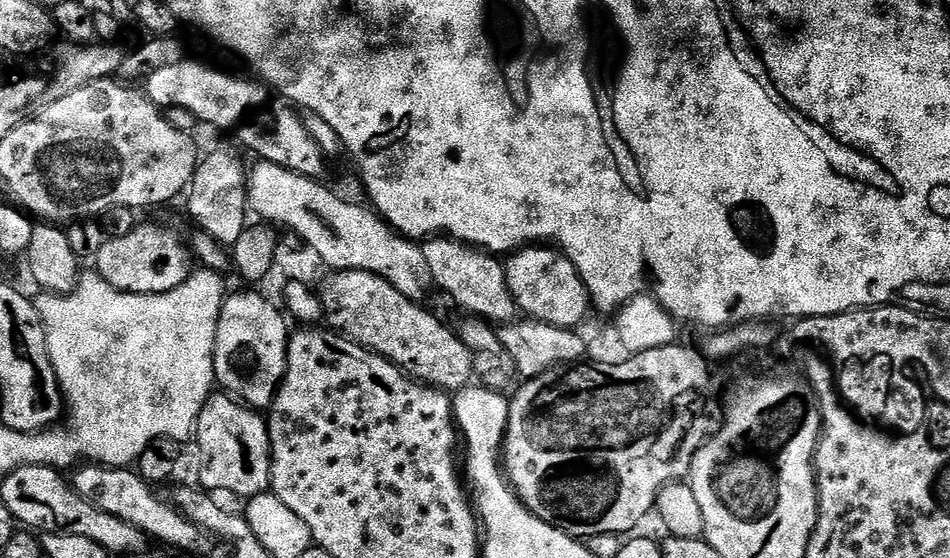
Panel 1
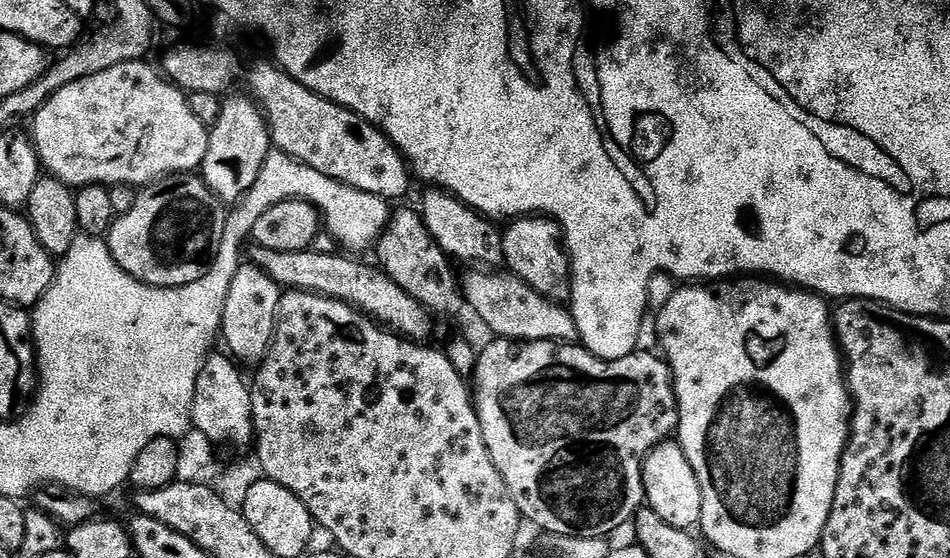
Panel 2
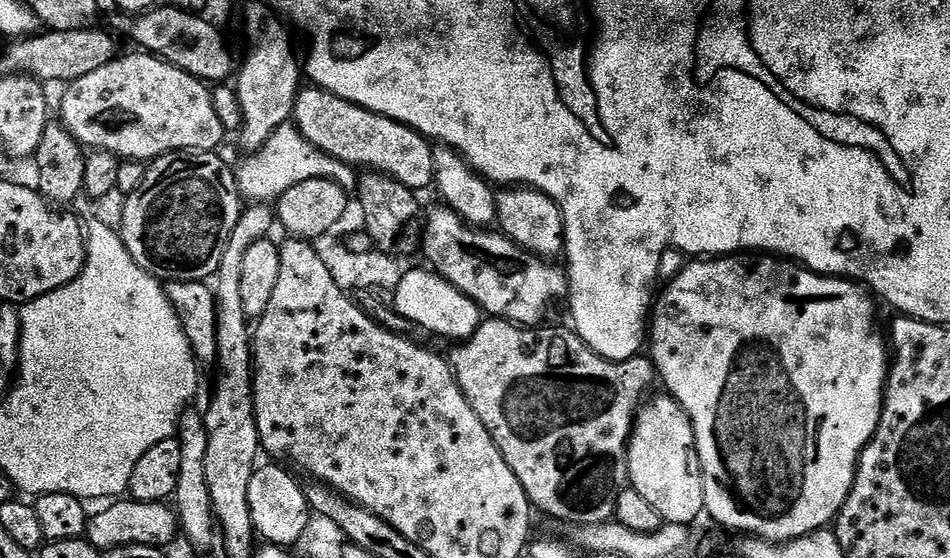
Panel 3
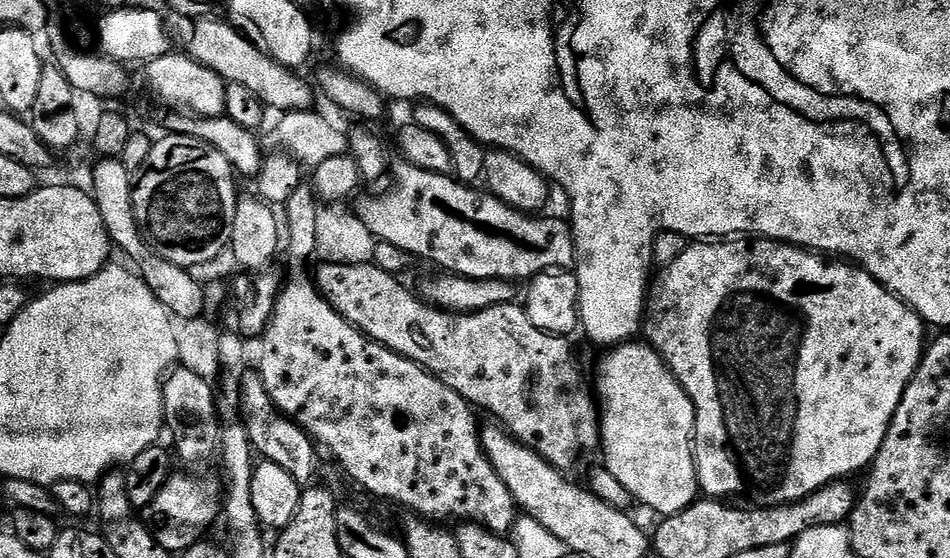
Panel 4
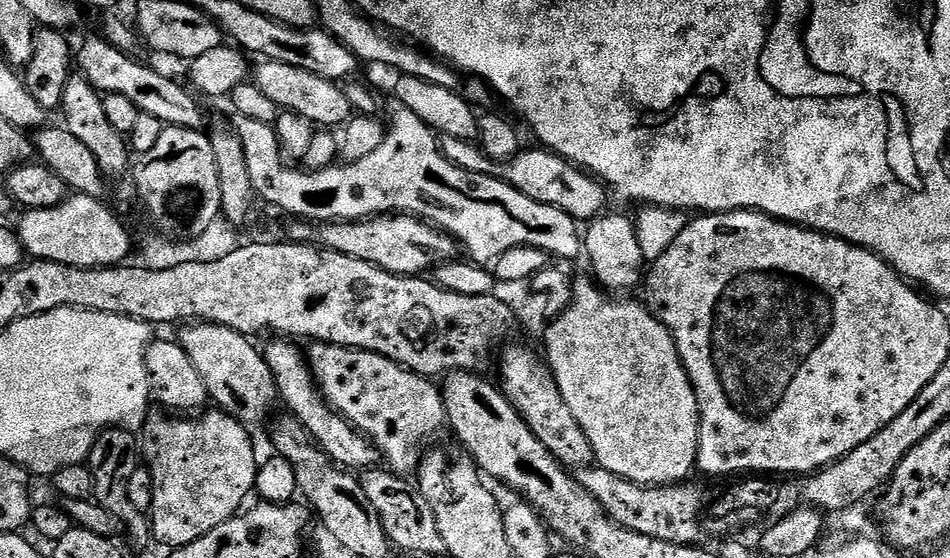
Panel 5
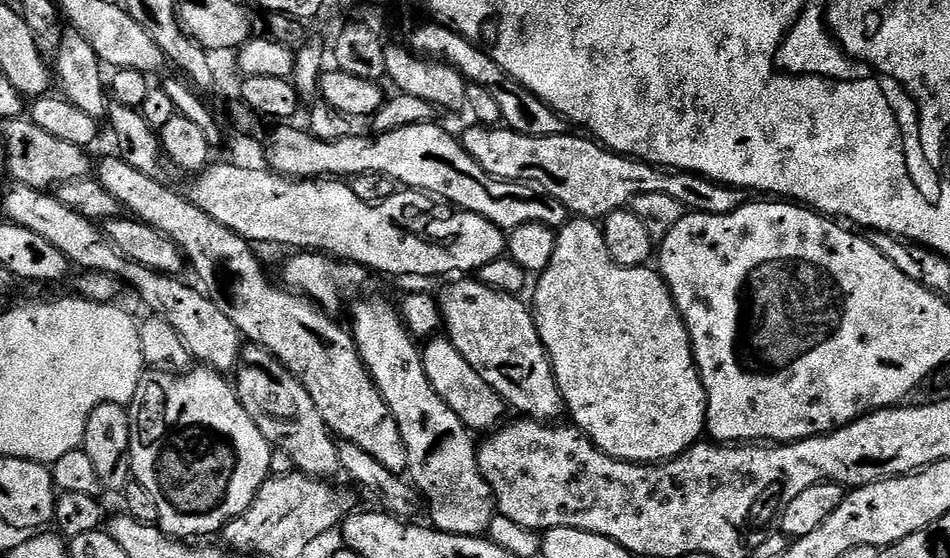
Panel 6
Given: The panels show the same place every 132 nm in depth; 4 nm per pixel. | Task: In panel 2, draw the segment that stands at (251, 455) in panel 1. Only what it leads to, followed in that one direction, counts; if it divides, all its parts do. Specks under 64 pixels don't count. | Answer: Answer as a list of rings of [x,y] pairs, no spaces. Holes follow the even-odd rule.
[[[213,350],[204,357],[198,382],[194,382],[191,427],[206,434],[215,446],[229,444],[232,448],[244,448],[253,443],[252,390],[244,381],[241,365],[231,355]]]

